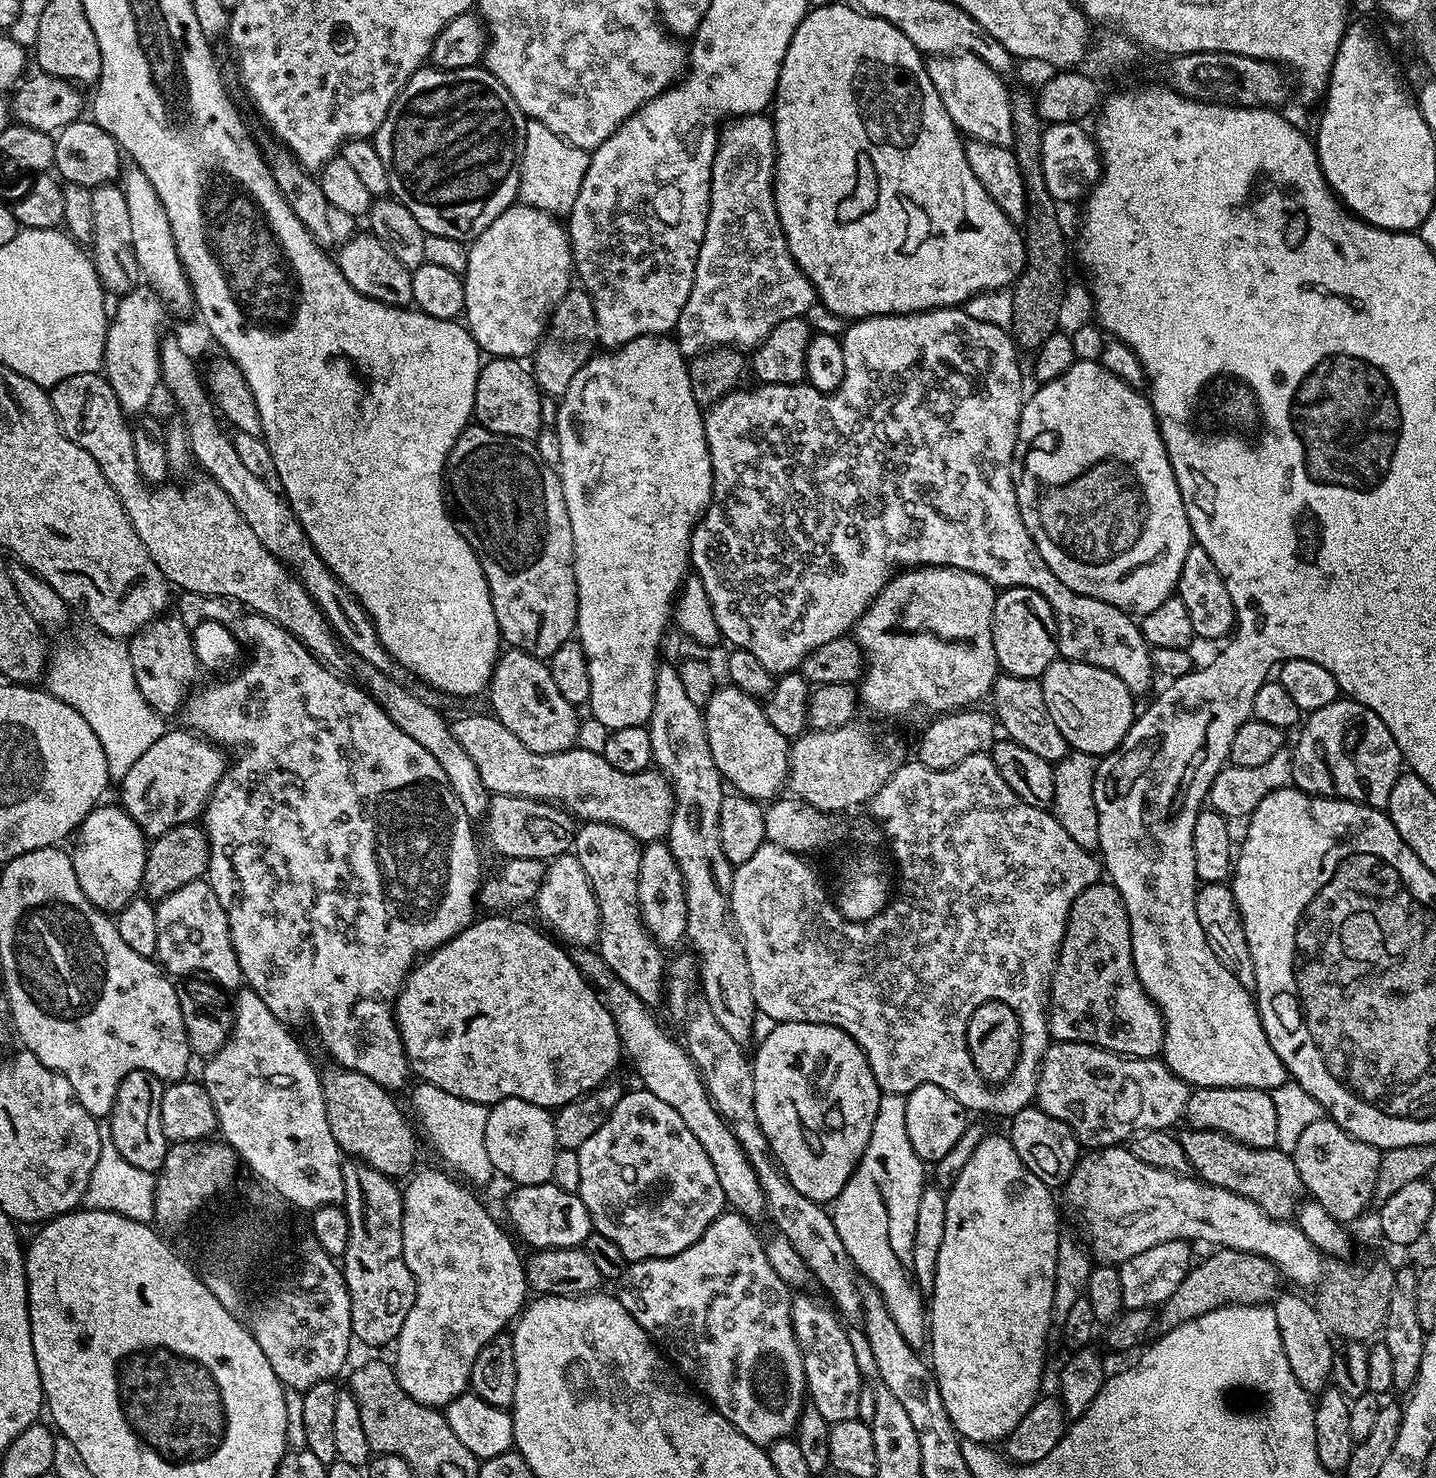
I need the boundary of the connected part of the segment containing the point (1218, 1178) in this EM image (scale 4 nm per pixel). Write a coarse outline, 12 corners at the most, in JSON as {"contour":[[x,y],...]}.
{"contour":[[1212,1128],[1179,1133],[1203,1183],[1275,1220],[1302,1203],[1295,1159]]}

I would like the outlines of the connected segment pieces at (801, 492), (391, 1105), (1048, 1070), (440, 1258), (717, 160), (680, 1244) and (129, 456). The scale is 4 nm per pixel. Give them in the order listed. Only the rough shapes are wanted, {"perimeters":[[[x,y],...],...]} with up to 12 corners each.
{"perimeters":[[[963,307],[842,332],[834,392],[707,409],[690,564],[773,674],[891,570],[1038,590],[1063,659],[1152,648],[1046,566],[1026,399]],[[335,1062],[320,1072],[341,1153],[407,1177],[416,1136],[395,1095]],[[1049,1043],[1035,1107],[1092,1150],[1171,1129],[1163,1059]],[[447,1171],[402,1188],[416,1297],[394,1342],[414,1402],[469,1391],[530,1289]],[[767,115],[719,129],[685,358],[751,350],[815,286],[774,202]],[[625,1091],[575,1153],[592,1227],[629,1262],[726,1208],[674,1106]],[[100,372],[50,389],[169,585],[341,641],[218,482],[153,486]]]}

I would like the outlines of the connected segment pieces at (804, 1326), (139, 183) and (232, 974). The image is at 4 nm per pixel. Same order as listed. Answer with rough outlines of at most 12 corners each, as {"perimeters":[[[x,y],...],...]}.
{"perimeters":[[[792,1296],[807,1399],[855,1420],[862,1377],[841,1317]],[[141,168],[122,172],[143,283],[176,316],[193,315],[166,206]],[[207,879],[156,904],[155,959],[176,978],[241,987]]]}

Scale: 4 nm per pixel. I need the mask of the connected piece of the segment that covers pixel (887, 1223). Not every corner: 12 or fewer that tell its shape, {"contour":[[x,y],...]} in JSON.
{"contour":[[881,1095],[870,1142],[830,1204],[853,1269],[926,1344],[912,1273],[925,1161],[905,1097]]}

